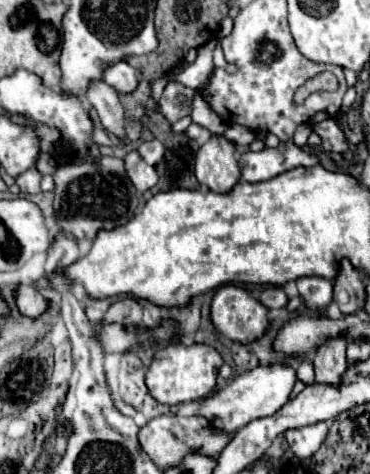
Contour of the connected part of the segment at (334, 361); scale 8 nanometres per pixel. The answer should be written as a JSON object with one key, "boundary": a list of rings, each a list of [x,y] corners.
{"boundary":[[[339,335],[339,337],[325,339],[325,343],[317,347],[315,357],[313,357],[317,383],[339,383],[341,381],[341,371],[345,371],[347,367],[347,361],[345,361],[347,343],[349,343],[347,335]]]}

